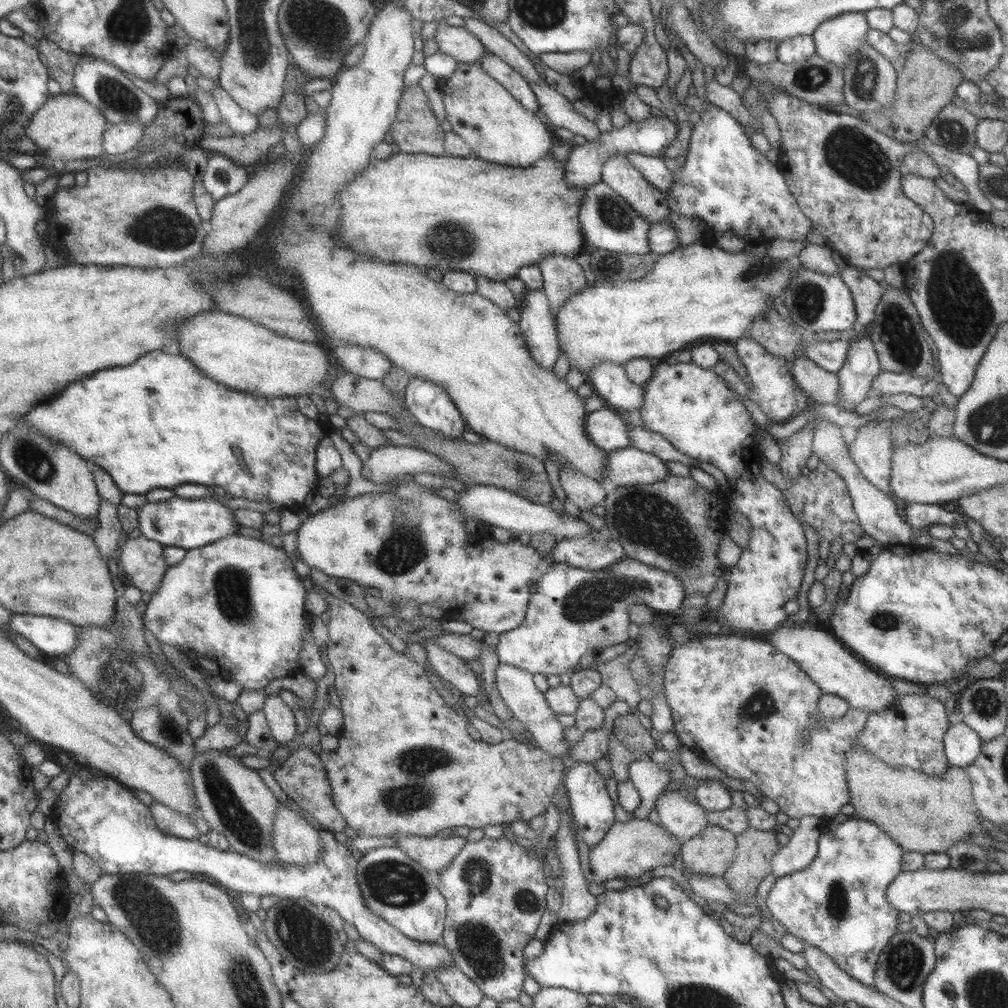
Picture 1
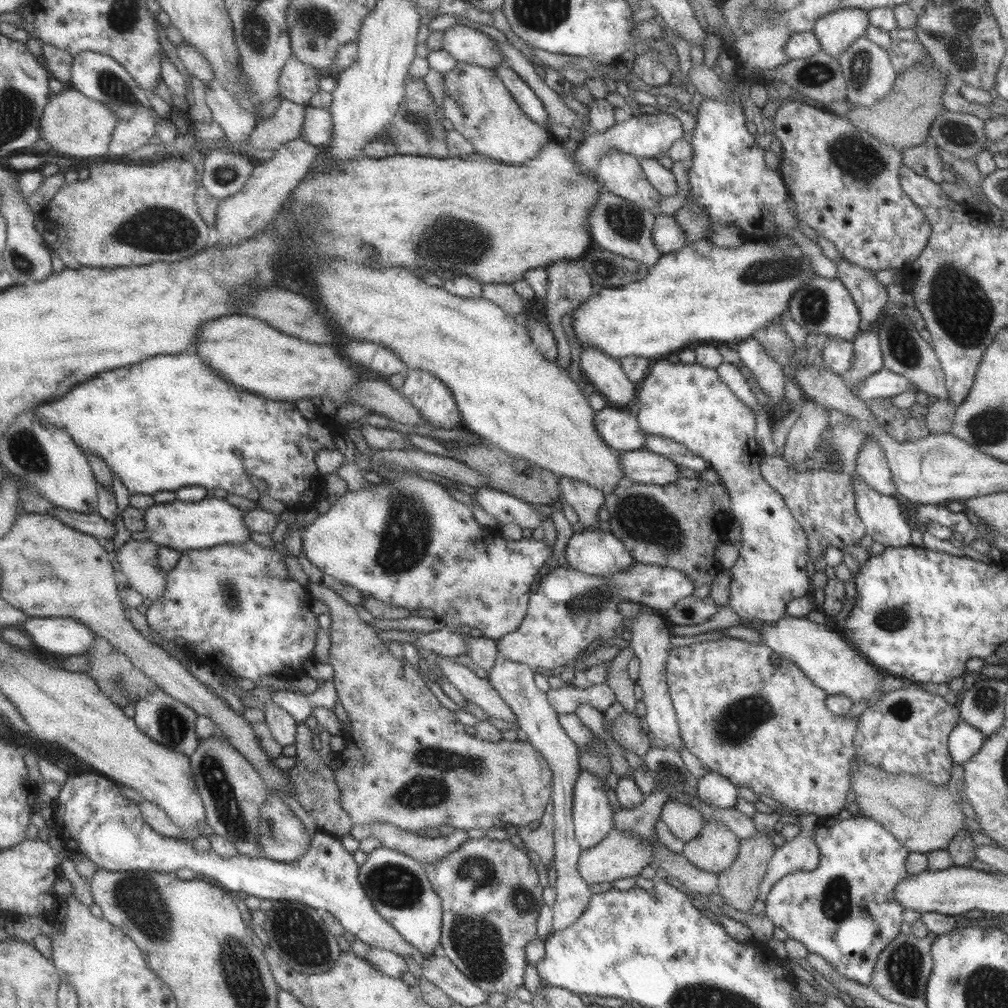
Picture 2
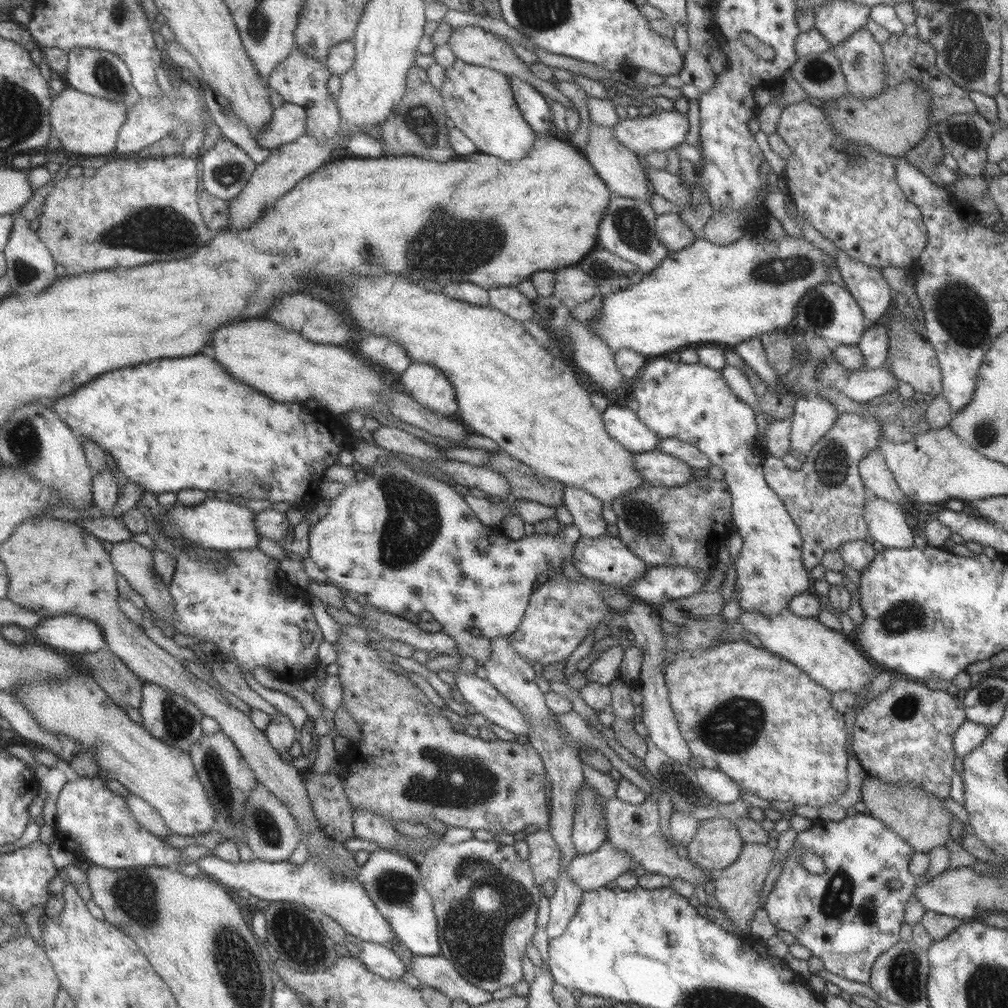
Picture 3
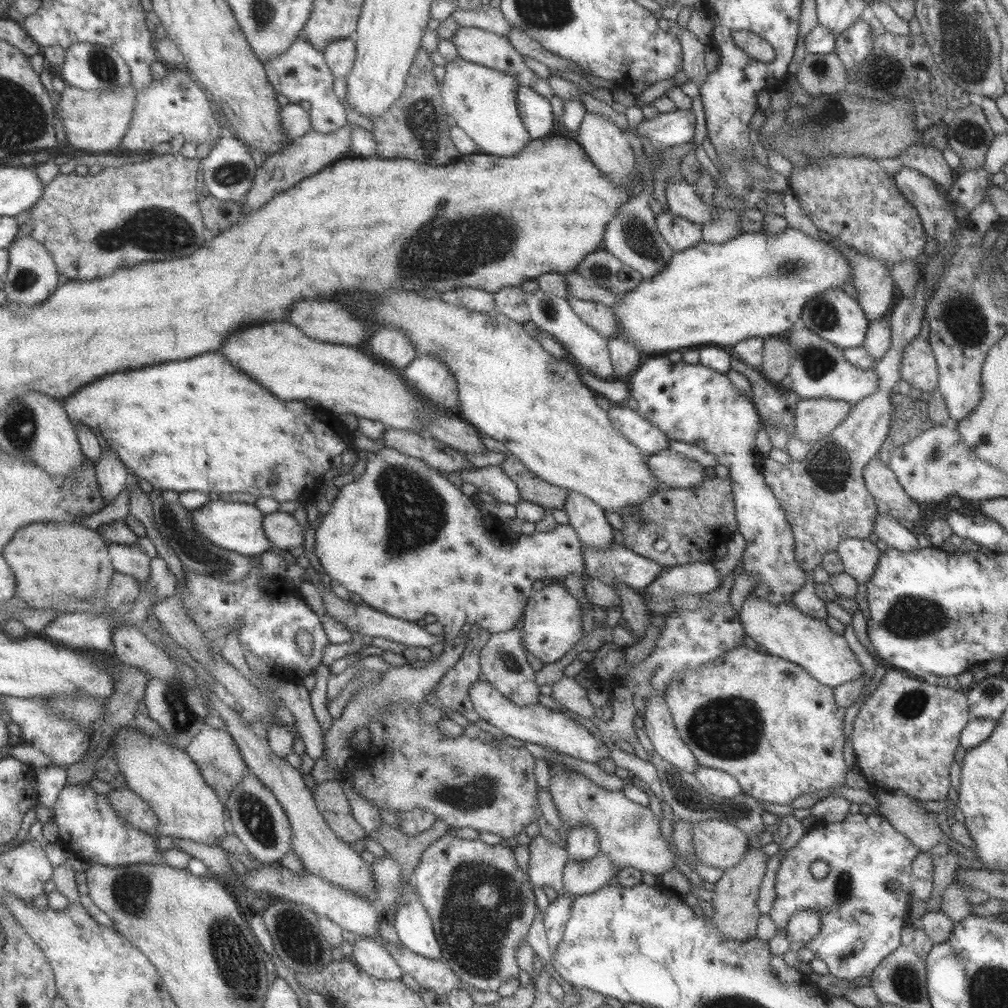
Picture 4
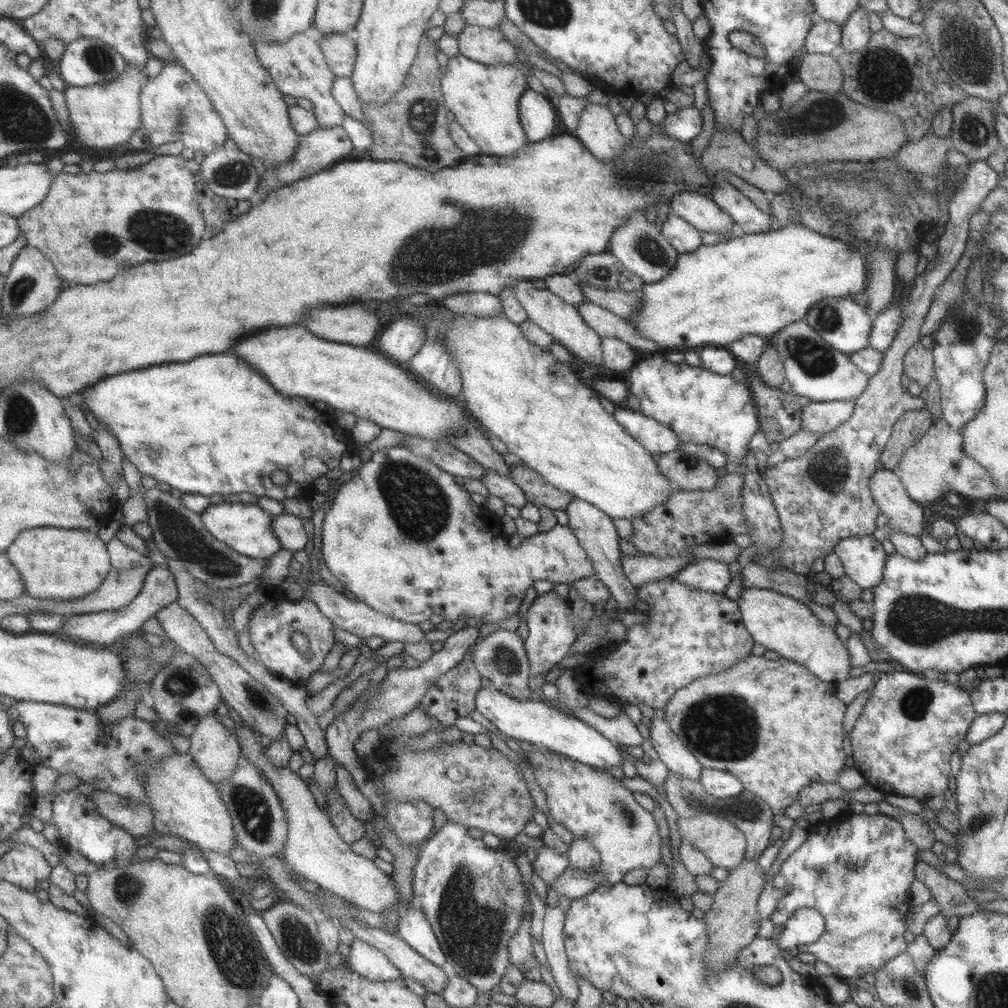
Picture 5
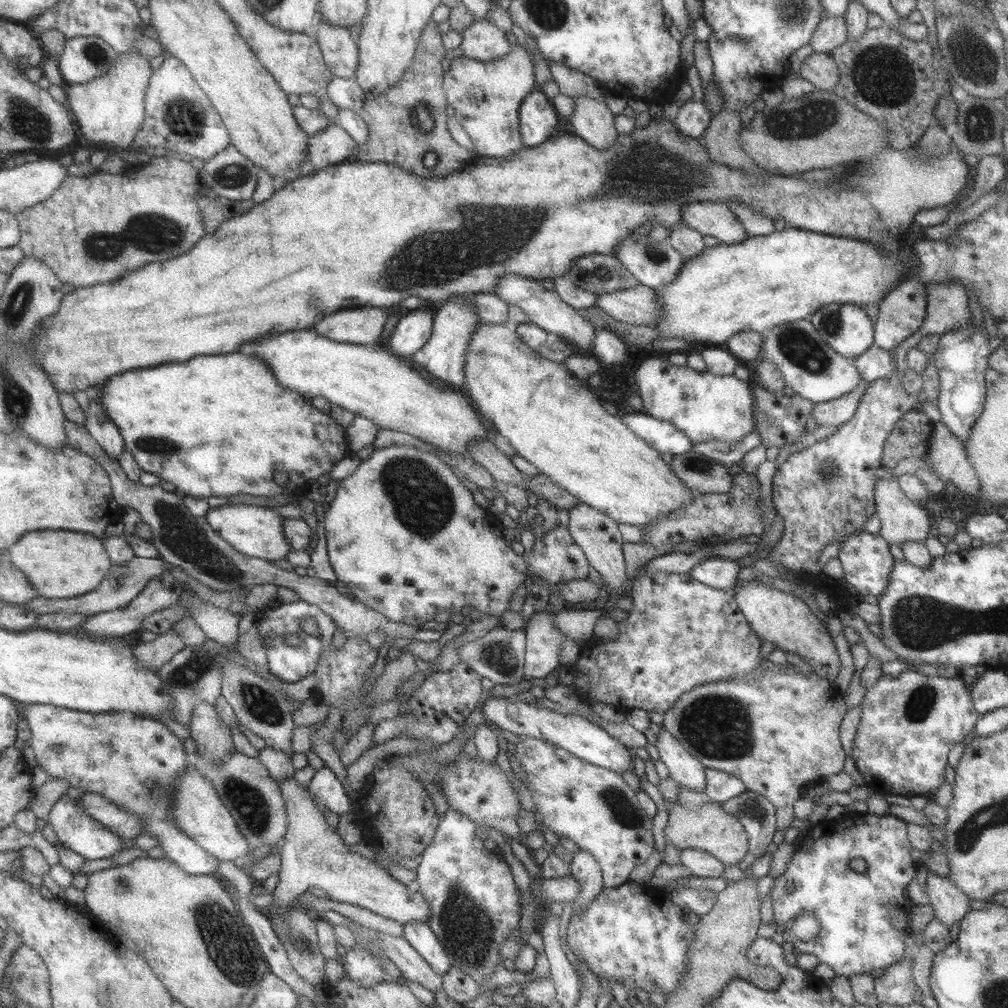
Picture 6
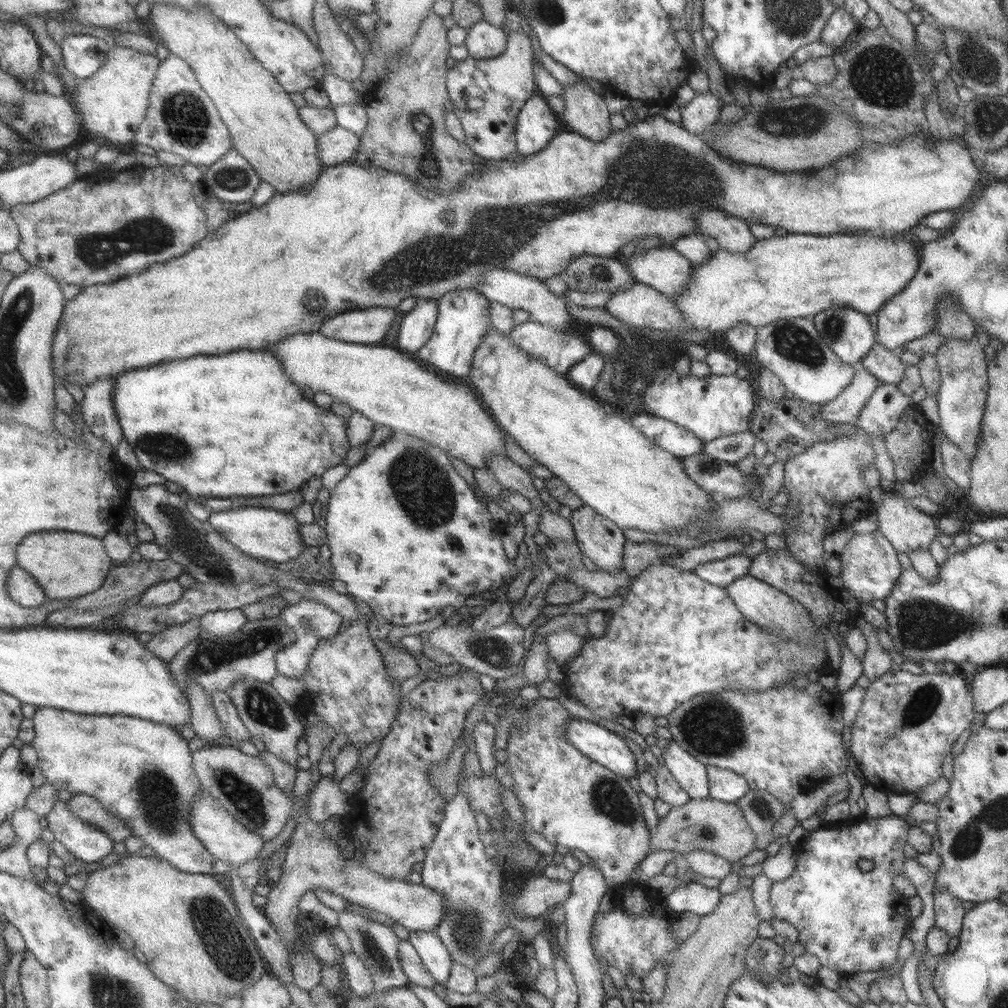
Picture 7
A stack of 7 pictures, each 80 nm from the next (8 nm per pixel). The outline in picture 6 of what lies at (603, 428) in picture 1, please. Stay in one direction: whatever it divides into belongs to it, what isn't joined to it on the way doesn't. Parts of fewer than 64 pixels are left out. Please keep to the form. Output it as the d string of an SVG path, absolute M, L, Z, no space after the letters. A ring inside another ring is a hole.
M645 412L623 414L620 419L641 440L667 456L687 452L692 447L693 442L686 434L675 429L669 422L657 420Z

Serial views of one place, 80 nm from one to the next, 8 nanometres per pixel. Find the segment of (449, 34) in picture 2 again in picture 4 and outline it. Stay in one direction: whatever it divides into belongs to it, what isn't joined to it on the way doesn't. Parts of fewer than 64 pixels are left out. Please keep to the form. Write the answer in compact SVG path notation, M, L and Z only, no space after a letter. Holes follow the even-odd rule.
M459 27L456 34L450 39L455 45L457 57L467 62L473 62L480 66L488 67L490 70L500 71L517 79L518 84L531 88L545 99L554 96L547 79L539 78L525 66L522 55L511 46L508 39L493 32L487 32L474 27Z

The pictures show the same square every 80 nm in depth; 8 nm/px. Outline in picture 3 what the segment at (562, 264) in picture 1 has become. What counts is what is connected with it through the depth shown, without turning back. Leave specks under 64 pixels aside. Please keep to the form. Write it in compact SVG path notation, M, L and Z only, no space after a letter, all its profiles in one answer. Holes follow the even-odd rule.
M577 265L556 268L552 273L553 292L550 296L567 307L567 311L572 311L599 292L599 286Z

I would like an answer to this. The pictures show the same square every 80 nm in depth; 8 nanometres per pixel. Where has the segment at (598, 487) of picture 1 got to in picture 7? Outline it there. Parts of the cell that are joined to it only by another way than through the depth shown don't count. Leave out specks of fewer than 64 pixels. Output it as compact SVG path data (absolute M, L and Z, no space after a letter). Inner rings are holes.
M584 505L571 510L568 520L581 555L591 559L597 569L603 572L622 570L626 539L619 526Z

